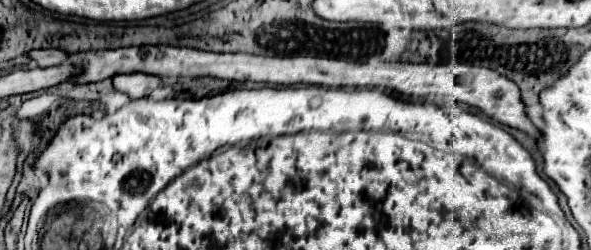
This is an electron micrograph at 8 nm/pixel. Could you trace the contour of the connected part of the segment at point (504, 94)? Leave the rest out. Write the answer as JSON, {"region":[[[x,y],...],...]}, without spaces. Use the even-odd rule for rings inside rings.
{"region":[[[169,45],[151,47],[125,47],[111,51],[87,51],[71,55],[69,61],[75,65],[75,75],[71,83],[95,83],[121,73],[151,73],[163,79],[177,81],[181,77],[215,77],[215,79],[235,79],[235,81],[263,81],[275,85],[321,85],[321,87],[379,87],[397,91],[407,97],[451,97],[457,103],[467,103],[481,109],[487,117],[501,125],[519,129],[533,139],[539,139],[539,129],[529,121],[525,105],[519,95],[519,87],[497,75],[493,69],[473,67],[465,63],[349,63],[341,59],[327,57],[257,57],[241,53],[209,53],[199,49],[181,49]],[[75,59],[75,61],[73,61]]]}

